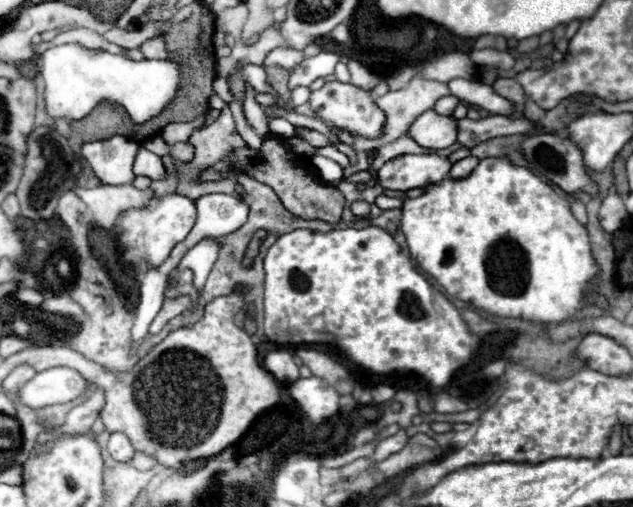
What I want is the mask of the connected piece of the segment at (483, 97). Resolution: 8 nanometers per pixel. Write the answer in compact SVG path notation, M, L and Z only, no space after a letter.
M450 80L448 88L452 96L460 98L462 102L468 102L470 106L478 106L490 114L512 114L516 110L514 102L496 94L492 86L478 82L478 80Z

